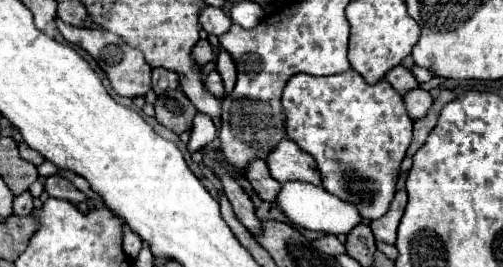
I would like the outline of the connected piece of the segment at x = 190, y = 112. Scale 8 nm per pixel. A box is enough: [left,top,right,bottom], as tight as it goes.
[154,90,198,134]

